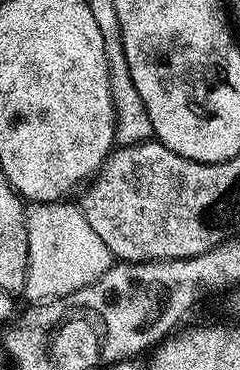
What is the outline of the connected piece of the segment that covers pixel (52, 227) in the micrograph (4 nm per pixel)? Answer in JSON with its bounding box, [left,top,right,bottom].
[24,200,112,300]

